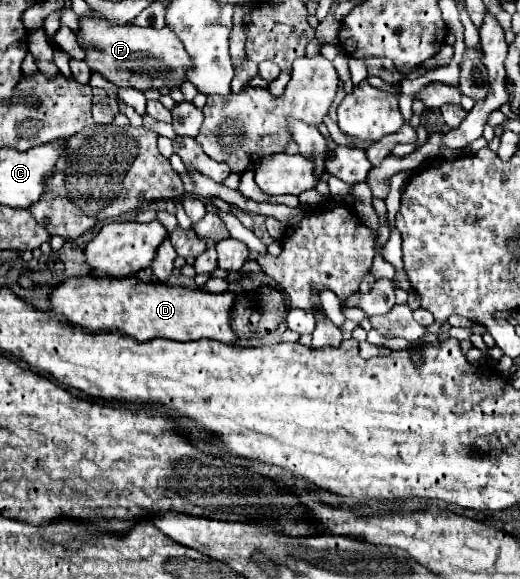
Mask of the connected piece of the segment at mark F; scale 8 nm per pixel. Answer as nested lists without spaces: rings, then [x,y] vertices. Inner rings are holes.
[[[82,19],[82,29],[78,33],[80,45],[88,49],[88,67],[98,71],[108,81],[118,87],[134,87],[140,91],[152,87],[180,87],[186,81],[186,73],[192,69],[192,59],[188,57],[182,41],[172,33],[172,29],[162,27],[136,27],[136,25],[116,25],[110,27],[102,19]],[[176,73],[176,77],[168,75]]]

